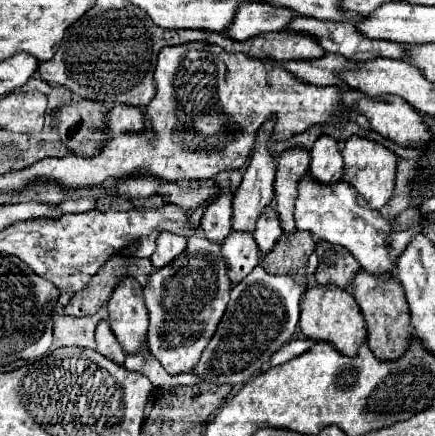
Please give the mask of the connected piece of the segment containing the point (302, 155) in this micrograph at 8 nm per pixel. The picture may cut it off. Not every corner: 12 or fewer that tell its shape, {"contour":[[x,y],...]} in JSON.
{"contour":[[303,146],[279,156],[275,178],[275,206],[283,230],[293,226],[297,182],[309,170]]}

